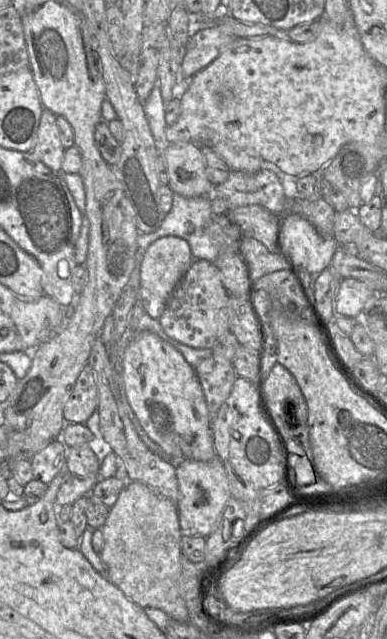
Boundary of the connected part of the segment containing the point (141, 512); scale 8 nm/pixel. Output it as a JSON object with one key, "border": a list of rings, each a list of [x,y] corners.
{"border":[[[130,481],[109,509],[107,519],[101,529],[103,548],[99,556],[106,568],[106,578],[141,608],[157,608],[177,621],[189,622],[185,601],[179,593],[182,534],[176,504],[146,485]]]}

